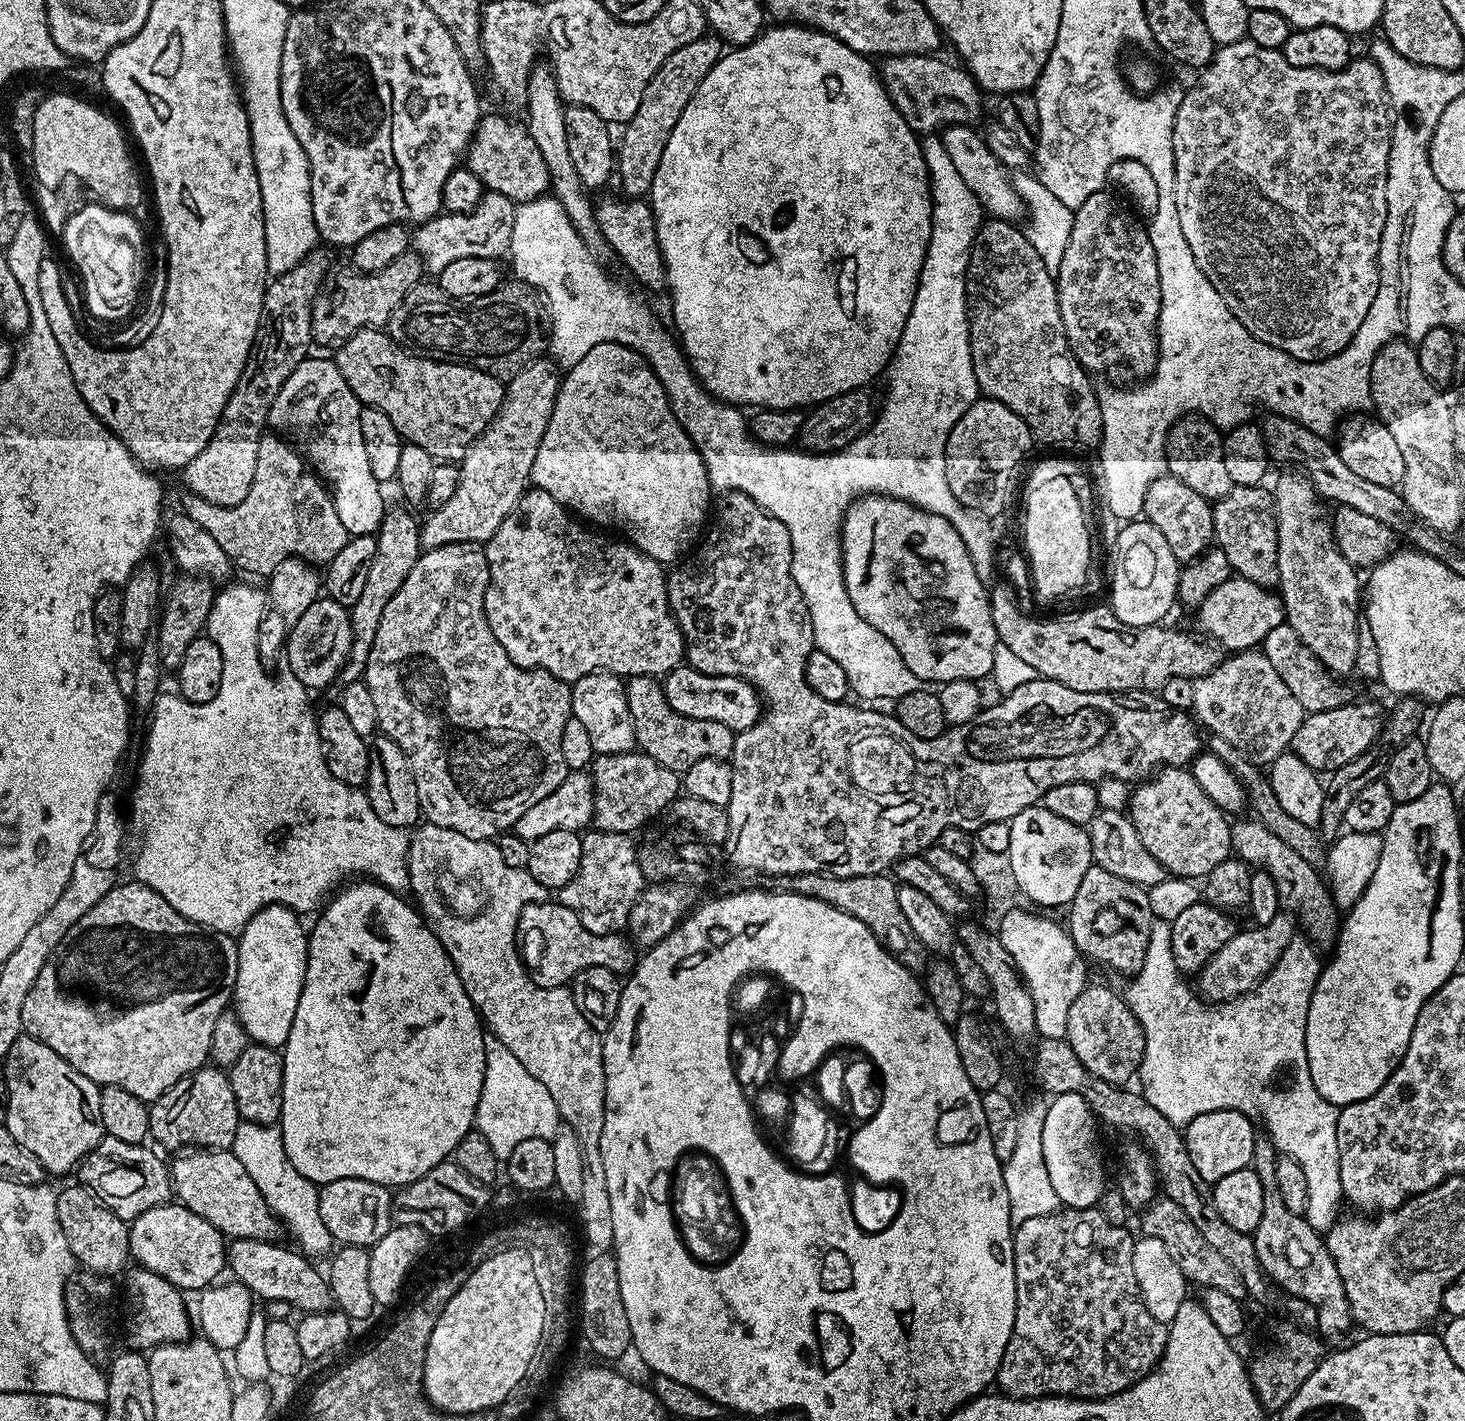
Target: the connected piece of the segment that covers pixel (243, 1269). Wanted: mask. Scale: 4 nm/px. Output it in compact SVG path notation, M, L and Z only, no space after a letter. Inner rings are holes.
M232 1240L226 1248L226 1264L231 1274L237 1281L244 1284L252 1292L253 1297L260 1296L264 1302L281 1300L291 1305L293 1309L301 1313L327 1312L333 1307L332 1291L328 1285L325 1273L315 1268L313 1261L307 1255L299 1251L291 1252L288 1248L283 1248L283 1243L270 1240Z

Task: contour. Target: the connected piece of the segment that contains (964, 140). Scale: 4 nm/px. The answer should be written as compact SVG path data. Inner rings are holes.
M949 124L943 129L942 139L946 146L946 154L950 154L958 174L962 174L962 182L974 190L981 209L989 217L998 220L1019 221L1025 215L1026 205L1024 199L1018 195L1012 185L1012 176L1009 169L994 154L990 154L990 146L986 146L983 135L975 127L967 124Z

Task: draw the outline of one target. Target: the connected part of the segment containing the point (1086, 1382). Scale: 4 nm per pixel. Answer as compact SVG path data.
M1066 1206L1042 1217L1029 1218L1026 1222L1022 1222L1021 1225L1014 1228L1014 1235L1012 1238L1012 1241L1014 1242L1014 1262L1016 1263L1016 1313L1014 1314L1014 1330L1010 1334L1010 1342L1006 1346L1006 1354L1002 1358L1000 1369L996 1371L995 1378L995 1383L997 1385L1000 1384L999 1391L1003 1393L1003 1395L1013 1396L1015 1400L1033 1400L1039 1396L1067 1396L1078 1400L1105 1400L1108 1396L1116 1396L1122 1390L1131 1388L1133 1384L1138 1383L1143 1376L1147 1376L1148 1373L1160 1363L1162 1354L1166 1350L1166 1342L1168 1341L1168 1325L1158 1322L1158 1318L1154 1318L1154 1314L1150 1314L1150 1310L1146 1310L1144 1301L1140 1299L1140 1287L1134 1278L1134 1262L1132 1261L1134 1258L1136 1240L1128 1231L1129 1229L1127 1227L1111 1225L1109 1222L1106 1222L1106 1218L1104 1218L1097 1207L1094 1206L1090 1208L1070 1208Z

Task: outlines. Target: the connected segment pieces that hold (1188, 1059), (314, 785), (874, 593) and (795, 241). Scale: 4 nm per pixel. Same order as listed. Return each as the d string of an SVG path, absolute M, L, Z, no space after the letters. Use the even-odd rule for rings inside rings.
M1153 919L1152 922L1152 933L1150 934L1150 942L1146 946L1146 958L1142 962L1142 966L1138 971L1131 977L1132 980L1128 984L1128 992L1126 991L1126 999L1128 1005L1130 1006L1130 1010L1134 1014L1134 1018L1138 1018L1138 1022L1142 1026L1142 1030L1144 1031L1144 1057L1142 1058L1142 1062L1140 1063L1140 1070L1138 1073L1138 1081L1140 1080L1139 1087L1142 1089L1142 1095L1150 1102L1150 1106L1154 1106L1154 1110L1158 1110L1158 1114L1162 1114L1166 1119L1168 1119L1171 1124L1177 1126L1186 1126L1190 1123L1194 1118L1198 1118L1198 1114L1206 1114L1207 1112L1213 1112L1214 1110L1226 1110L1227 1108L1237 1108L1240 1112L1247 1112L1249 1114L1255 1114L1258 1117L1260 1115L1259 1123L1262 1125L1264 1123L1264 1128L1266 1131L1267 1139L1272 1141L1272 1144L1276 1148L1277 1153L1283 1154L1285 1156L1289 1156L1290 1158L1294 1158L1294 1162L1298 1162L1298 1166L1302 1166L1302 1171L1306 1173L1306 1187L1308 1187L1310 1202L1306 1202L1306 1210L1304 1211L1303 1217L1307 1219L1309 1216L1312 1216L1312 1226L1315 1232L1326 1234L1329 1229L1336 1224L1337 1220L1340 1218L1340 1213L1338 1213L1339 1204L1343 1203L1343 1190L1341 1184L1341 1154L1338 1152L1338 1136L1337 1136L1337 1118L1339 1116L1339 1107L1337 1105L1332 1104L1329 1100L1322 1098L1321 1094L1318 1093L1317 1087L1314 1086L1314 1078L1310 1076L1310 1066L1308 1065L1308 1055L1306 1054L1306 1020L1308 1018L1308 1011L1310 1010L1310 1002L1312 1001L1312 995L1314 994L1314 990L1316 989L1317 979L1320 976L1320 969L1322 967L1322 960L1319 960L1317 952L1319 952L1313 945L1312 941L1308 939L1307 935L1297 934L1293 940L1290 942L1290 946L1286 946L1286 950L1282 950L1282 958L1278 958L1278 962L1272 969L1270 970L1270 974L1266 974L1266 978L1261 982L1256 988L1252 989L1251 992L1247 992L1244 996L1239 996L1236 1000L1229 1000L1227 1002L1220 1003L1205 1003L1203 999L1195 991L1192 992L1188 989L1188 984L1185 977L1182 975L1180 971L1176 969L1176 963L1174 962L1174 958L1170 955L1170 937L1172 934L1172 926L1171 923L1168 923L1164 920Z
M252 584L245 588L223 588L219 589L218 602L213 604L210 617L211 638L222 650L222 686L218 686L218 694L214 694L210 702L192 704L183 698L160 698L164 700L157 702L156 725L149 730L148 741L144 744L144 773L136 780L136 801L132 808L130 804L130 824L131 827L132 824L136 827L136 832L140 835L135 879L162 894L162 898L166 898L166 902L170 902L170 906L174 906L174 910L178 910L178 914L182 914L190 922L227 936L239 937L246 922L250 922L250 918L254 918L258 910L271 904L292 908L297 914L315 913L325 903L329 895L328 888L335 889L341 883L340 875L365 872L368 875L365 877L384 888L395 889L396 884L403 885L406 880L406 849L410 846L412 837L406 834L405 829L388 828L386 822L382 822L378 814L374 814L374 806L366 803L365 793L361 789L346 786L346 782L338 782L338 778L330 774L316 729L317 713L314 708L312 712L312 704L308 701L309 689L300 685L296 676L283 674L284 676L272 677L268 676L266 669L260 668L264 666L258 650L258 626L264 616L266 603L261 589L259 592Z
M875 494L862 496L848 507L848 513L844 516L844 524L840 528L840 554L844 557L844 585L848 591L850 602L854 602L854 610L858 610L858 614L863 620L870 622L870 626L874 626L874 630L878 630L878 634L882 634L892 643L894 650L898 650L898 654L902 654L902 662L906 662L906 666L910 666L910 670L914 670L914 674L918 674L918 678L922 678L926 682L937 680L937 685L943 686L952 680L980 682L983 681L983 676L991 674L992 667L996 664L998 641L990 614L989 589L978 578L978 570L974 570L974 562L966 550L966 542L962 542L958 530L946 517L927 512L914 506L908 500L899 500L893 496L877 496Z
M784 22L779 26L765 27L757 40L751 40L749 44L742 44L728 51L721 55L720 61L713 66L710 74L706 74L706 78L702 78L698 90L694 90L694 98L690 98L690 102L686 102L686 110L682 110L682 118L678 118L678 126L674 126L674 131L670 133L670 138L666 142L666 150L662 150L662 162L658 162L658 174L654 174L652 183L650 203L658 230L658 246L662 250L662 258L668 275L666 292L672 297L671 323L676 324L675 335L682 345L684 355L688 357L689 364L692 365L693 372L696 373L697 380L717 400L737 406L753 404L751 407L756 410L761 408L804 410L809 406L815 406L824 400L834 398L838 394L863 389L880 371L881 375L891 365L892 356L896 353L896 347L902 338L902 330L906 326L906 318L910 314L912 303L916 297L922 262L926 258L926 246L930 242L932 187L928 181L928 167L924 161L921 137L912 131L906 118L902 118L902 114L898 114L894 102L888 97L888 92L884 88L884 82L880 78L877 65L869 57L863 56L861 52L850 50L850 46L846 46L838 38L834 38L826 32L818 32L814 28Z

